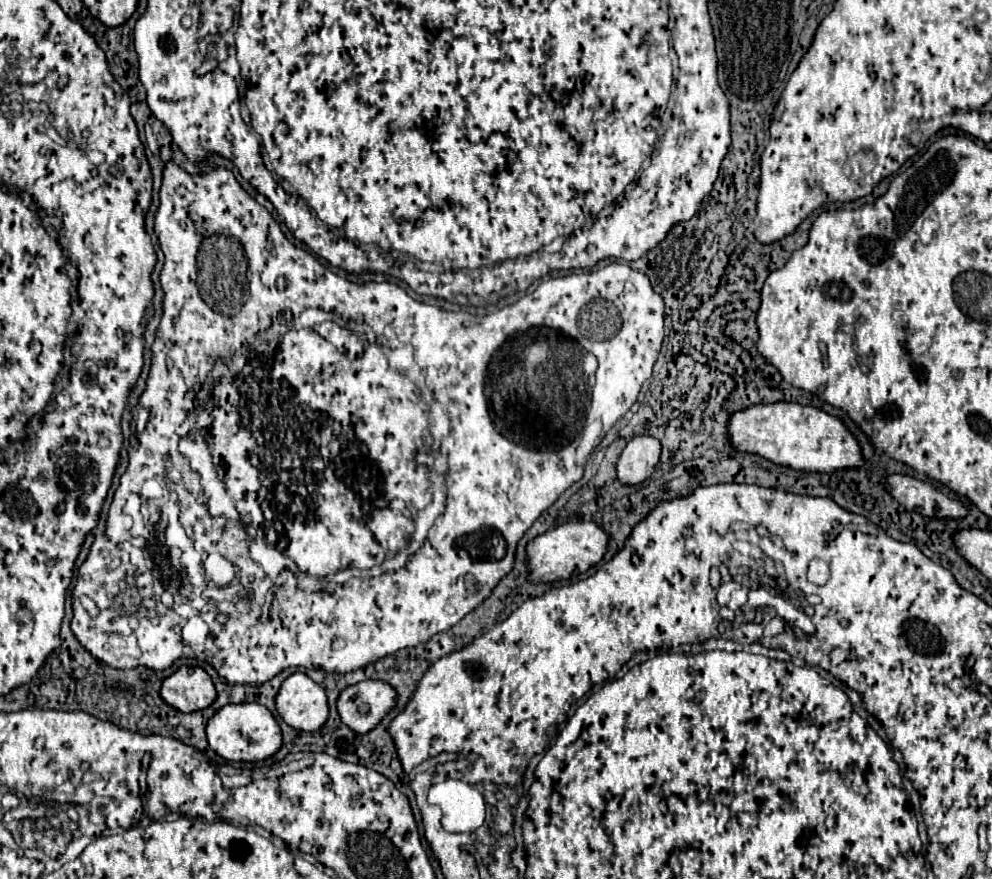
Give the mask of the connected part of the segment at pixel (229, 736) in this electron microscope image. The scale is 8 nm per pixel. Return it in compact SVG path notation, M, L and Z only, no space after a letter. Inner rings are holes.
M257 702L227 704L219 708L207 722L207 740L209 746L229 762L255 762L273 756L281 744L281 728L275 722L273 714Z

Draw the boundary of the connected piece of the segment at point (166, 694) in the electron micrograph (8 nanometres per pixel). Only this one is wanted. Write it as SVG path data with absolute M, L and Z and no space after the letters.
M179 666L163 680L161 698L181 712L195 712L207 708L217 698L217 692L203 668Z

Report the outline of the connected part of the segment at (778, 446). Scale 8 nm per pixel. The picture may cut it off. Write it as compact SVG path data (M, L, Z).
M797 402L753 404L733 412L727 422L727 438L739 452L757 454L775 464L803 472L835 472L863 464L855 436L843 426L839 418Z

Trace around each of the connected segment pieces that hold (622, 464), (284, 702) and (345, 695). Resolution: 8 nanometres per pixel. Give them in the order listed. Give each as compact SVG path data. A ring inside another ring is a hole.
M635 436L627 442L617 462L617 480L625 486L635 486L647 480L659 462L661 444L651 436Z
M295 672L283 680L275 706L289 726L305 732L319 730L329 716L323 686L313 682L305 672Z
M363 680L347 686L337 698L337 712L341 722L359 734L373 730L383 716L395 706L397 694L383 680ZM367 704L369 712L359 712L359 706Z

